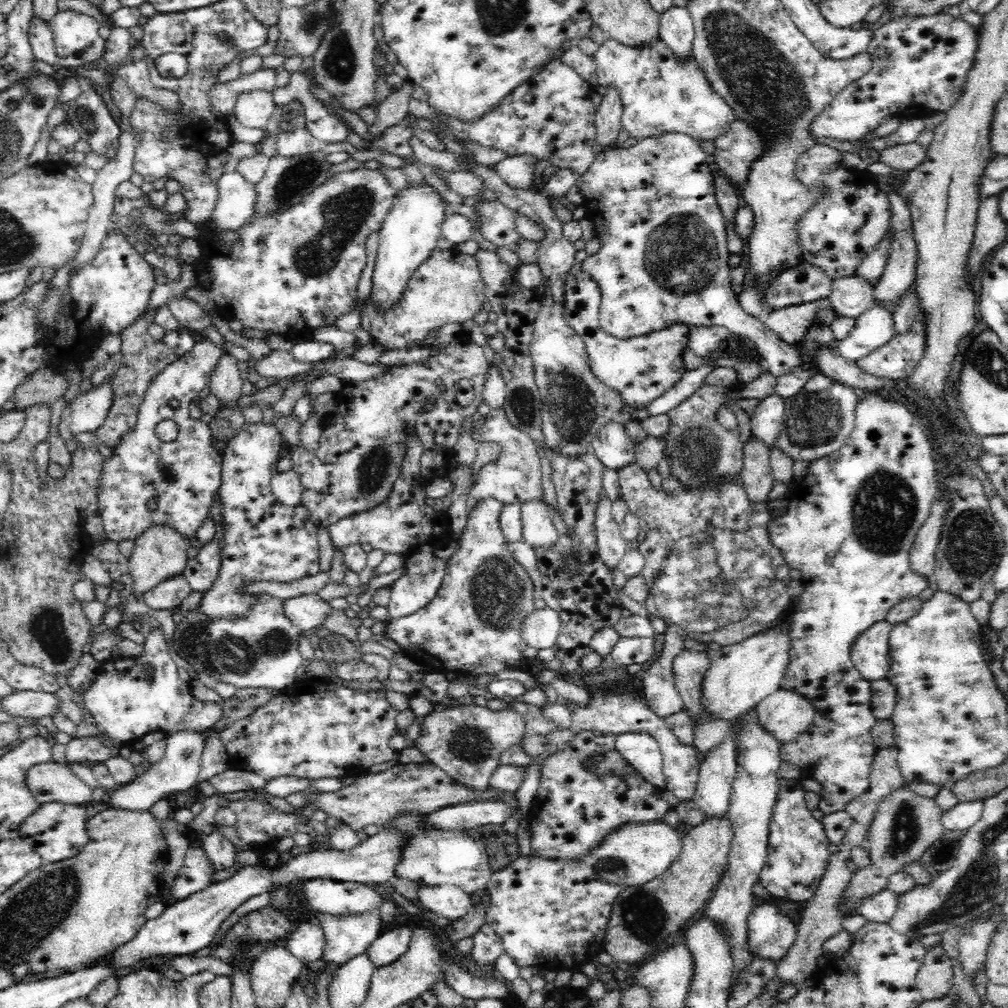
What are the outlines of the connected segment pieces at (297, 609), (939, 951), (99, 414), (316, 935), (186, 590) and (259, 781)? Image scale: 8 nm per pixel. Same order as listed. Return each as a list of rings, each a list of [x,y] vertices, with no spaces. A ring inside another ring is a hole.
[[[304,594],[284,600],[283,609],[291,624],[304,632],[320,626],[333,608],[330,607],[329,602],[320,600],[316,594]]]
[[[940,945],[928,947],[916,977],[916,988],[927,1002],[942,999],[952,986],[952,959]]]
[[[114,375],[107,376],[100,386],[89,392],[79,392],[77,398],[64,408],[59,424],[59,434],[64,442],[83,432],[95,432],[104,424],[114,403],[112,378]]]
[[[304,924],[298,926],[290,938],[285,938],[283,942],[294,958],[312,967],[319,962],[324,952],[325,934],[320,926]]]
[[[183,574],[166,578],[142,595],[144,602],[154,610],[171,610],[193,590]]]
[[[229,769],[213,778],[210,785],[221,794],[240,791],[258,791],[265,788],[267,781],[252,772]]]

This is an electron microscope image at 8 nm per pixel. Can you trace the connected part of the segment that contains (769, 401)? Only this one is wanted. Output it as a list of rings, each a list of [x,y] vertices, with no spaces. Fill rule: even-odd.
[[[776,394],[760,401],[751,415],[750,430],[756,439],[772,448],[785,423],[785,400]]]

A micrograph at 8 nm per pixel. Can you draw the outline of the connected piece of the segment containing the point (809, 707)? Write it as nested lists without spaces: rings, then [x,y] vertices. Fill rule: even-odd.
[[[784,688],[758,701],[755,709],[764,730],[781,744],[800,738],[818,717],[810,700],[796,691]]]

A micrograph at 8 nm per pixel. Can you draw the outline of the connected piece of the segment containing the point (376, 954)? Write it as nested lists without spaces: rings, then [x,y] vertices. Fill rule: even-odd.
[[[402,926],[389,931],[384,931],[368,947],[367,955],[376,967],[392,964],[409,947],[412,929]]]

